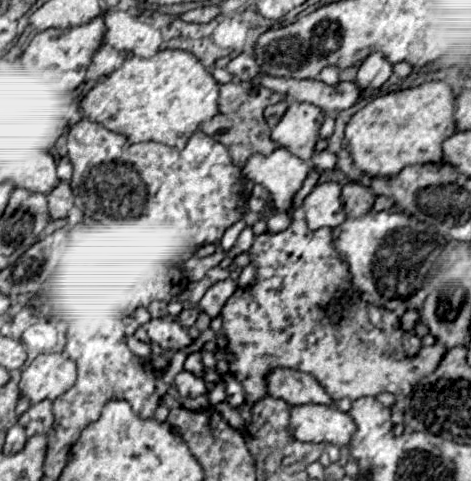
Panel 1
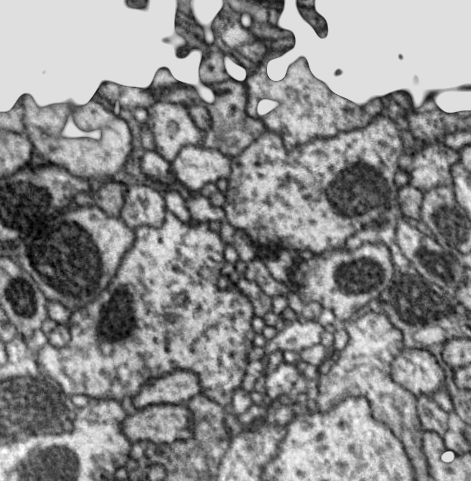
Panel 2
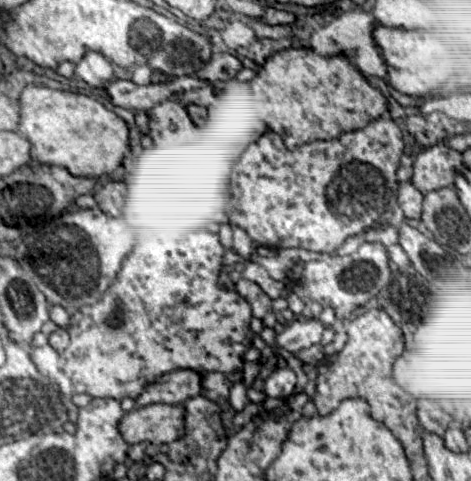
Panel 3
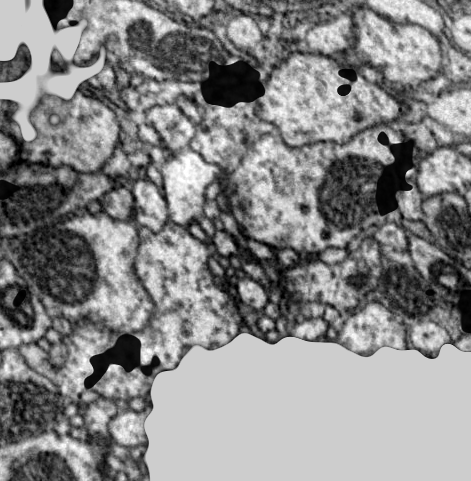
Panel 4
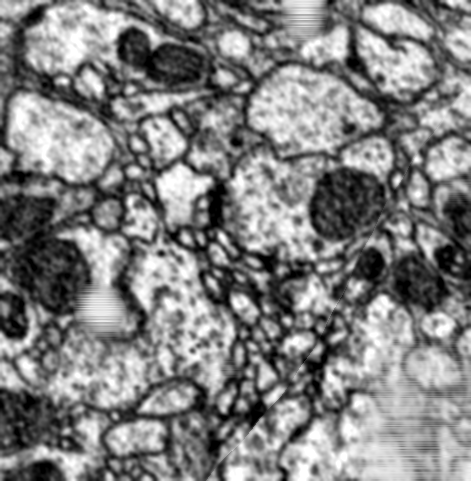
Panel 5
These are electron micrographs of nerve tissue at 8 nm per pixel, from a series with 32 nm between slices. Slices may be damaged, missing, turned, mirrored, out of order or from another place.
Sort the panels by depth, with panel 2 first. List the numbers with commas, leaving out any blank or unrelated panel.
2, 3, 1, 5, 4

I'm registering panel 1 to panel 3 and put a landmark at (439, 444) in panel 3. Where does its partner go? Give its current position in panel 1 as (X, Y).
(31, 444)

